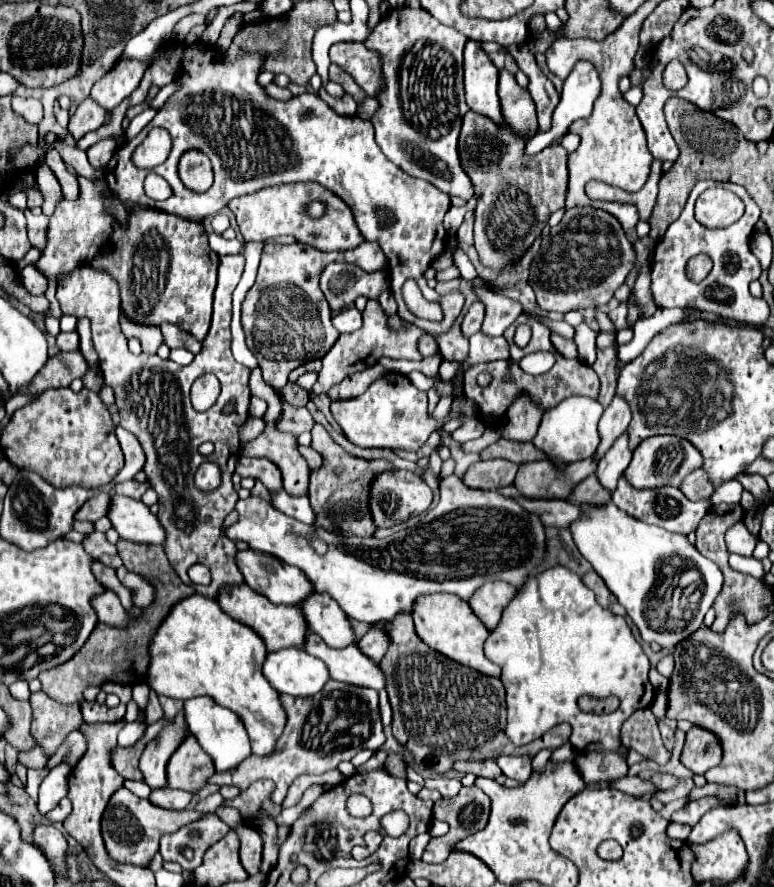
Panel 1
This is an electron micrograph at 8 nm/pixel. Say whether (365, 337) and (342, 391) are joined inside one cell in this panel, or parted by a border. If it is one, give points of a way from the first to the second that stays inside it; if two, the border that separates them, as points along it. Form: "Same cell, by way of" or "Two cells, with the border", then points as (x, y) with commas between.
Two cells, with the border (328, 393), (330, 388), (345, 380), (346, 376), (366, 368), (371, 368), (374, 364), (378, 363)

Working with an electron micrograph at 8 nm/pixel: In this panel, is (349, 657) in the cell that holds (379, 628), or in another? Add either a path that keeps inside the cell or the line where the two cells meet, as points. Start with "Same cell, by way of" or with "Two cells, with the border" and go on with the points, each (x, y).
Two cells, with the border (358, 645), (358, 648), (363, 653), (366, 653), (366, 656), (380, 663)

